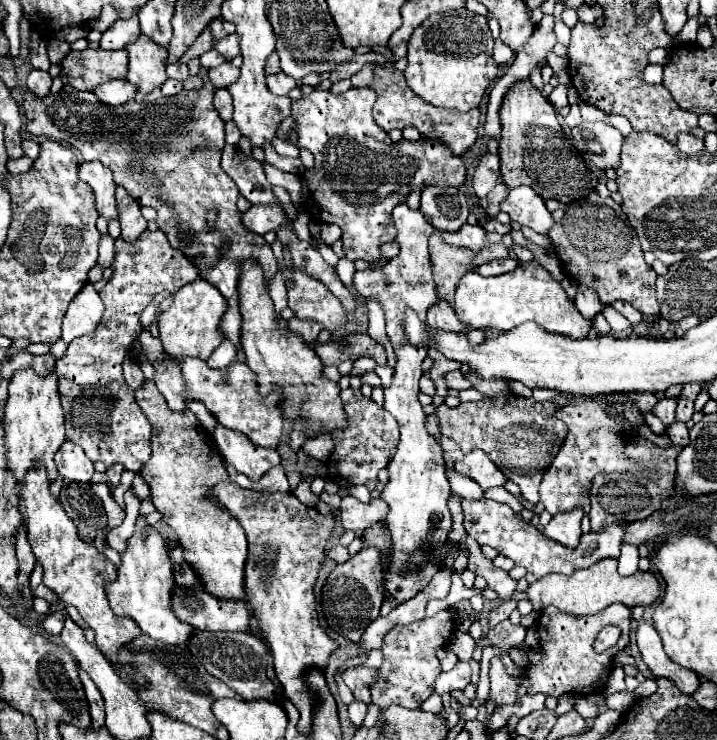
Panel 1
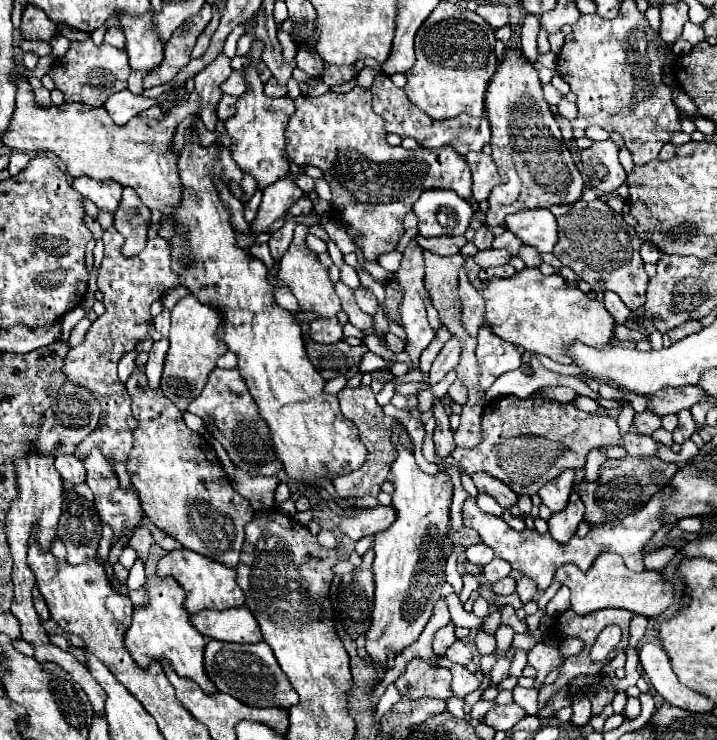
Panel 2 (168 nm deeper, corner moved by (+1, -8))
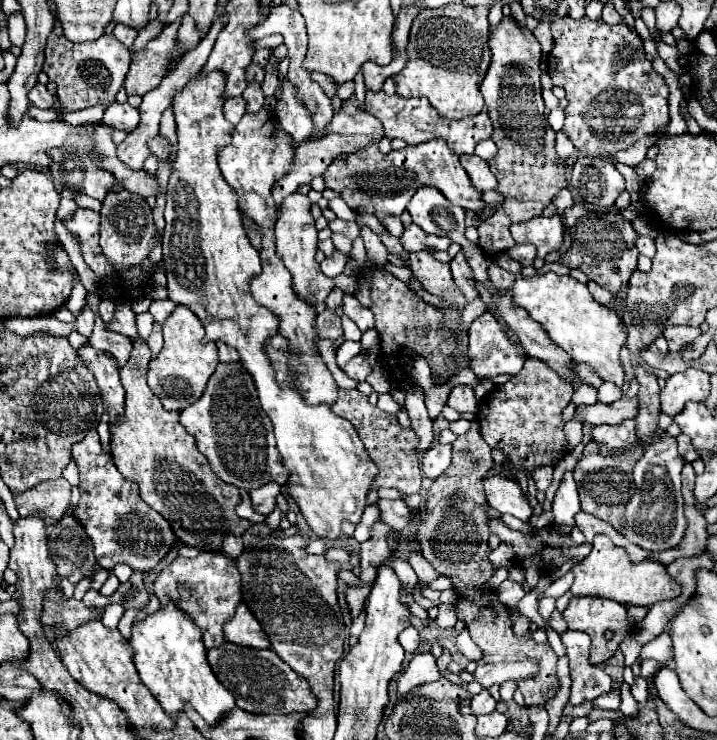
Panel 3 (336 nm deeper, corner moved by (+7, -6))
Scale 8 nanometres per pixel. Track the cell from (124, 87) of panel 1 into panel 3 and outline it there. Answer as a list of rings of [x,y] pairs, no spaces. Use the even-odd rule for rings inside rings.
[[[113,102],[113,104],[109,104],[109,108],[103,116],[103,124],[109,124],[111,128],[123,130],[123,132],[129,134],[139,124],[139,110],[129,106],[127,102],[125,104]]]

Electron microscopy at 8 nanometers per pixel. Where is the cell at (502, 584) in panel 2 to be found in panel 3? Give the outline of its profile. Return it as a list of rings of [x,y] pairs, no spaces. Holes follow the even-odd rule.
[[[505,580],[495,592],[497,592],[497,596],[501,598],[501,602],[503,602],[505,606],[509,606],[511,610],[515,610],[515,608],[517,608],[517,602],[525,596],[523,586],[517,584],[517,582],[513,582],[513,580]]]

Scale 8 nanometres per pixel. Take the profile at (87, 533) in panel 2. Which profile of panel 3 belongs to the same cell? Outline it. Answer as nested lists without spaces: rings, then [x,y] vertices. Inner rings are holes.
[[[69,508],[63,520],[49,528],[49,556],[57,566],[57,574],[67,578],[71,584],[81,582],[91,576],[97,568],[93,556],[93,544],[85,534],[85,528],[75,520],[73,510]]]

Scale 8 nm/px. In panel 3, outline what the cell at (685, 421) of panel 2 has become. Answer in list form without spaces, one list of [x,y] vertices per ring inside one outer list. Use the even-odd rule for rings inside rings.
[[[679,434],[679,436],[677,436],[677,442],[679,442],[679,452],[681,452],[681,456],[683,456],[687,462],[695,462],[695,460],[699,458],[697,452],[693,452],[693,446],[691,446],[689,436]]]

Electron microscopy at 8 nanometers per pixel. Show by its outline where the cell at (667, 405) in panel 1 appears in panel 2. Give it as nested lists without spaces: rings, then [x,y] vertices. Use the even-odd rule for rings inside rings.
[[[503,396],[493,402],[493,410],[483,412],[479,446],[473,449],[455,446],[451,455],[467,474],[487,472],[507,484],[513,492],[533,496],[563,470],[581,468],[587,452],[595,446],[625,446],[629,456],[655,456],[661,444],[653,440],[651,434],[663,428],[661,418],[645,410],[635,414],[633,422],[637,426],[637,434],[621,434],[613,418],[581,412],[571,402],[549,402],[539,396],[529,396],[527,400]]]

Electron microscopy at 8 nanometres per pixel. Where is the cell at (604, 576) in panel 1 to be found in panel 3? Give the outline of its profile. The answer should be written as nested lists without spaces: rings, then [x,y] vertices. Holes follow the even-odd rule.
[[[599,534],[593,540],[591,554],[577,566],[573,566],[575,582],[571,586],[573,596],[601,596],[615,600],[619,604],[633,606],[653,606],[661,600],[671,600],[681,594],[681,586],[665,572],[665,566],[653,558],[643,562],[631,562],[627,552],[611,542],[609,536]]]

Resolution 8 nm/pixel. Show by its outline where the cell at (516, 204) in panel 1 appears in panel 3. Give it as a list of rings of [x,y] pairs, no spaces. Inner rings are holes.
[[[537,216],[529,222],[513,224],[511,234],[519,244],[533,244],[537,248],[537,256],[545,258],[549,252],[557,252],[563,244],[563,222],[555,216]]]

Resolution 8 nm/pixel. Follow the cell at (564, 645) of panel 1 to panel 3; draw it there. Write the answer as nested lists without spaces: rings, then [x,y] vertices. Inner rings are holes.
[[[597,596],[571,598],[571,602],[569,602],[567,610],[563,612],[563,616],[565,616],[565,620],[567,620],[571,630],[581,630],[581,632],[587,632],[591,636],[591,664],[607,662],[613,656],[613,652],[619,648],[621,640],[625,636],[629,636],[629,632],[631,632],[631,624],[627,622],[625,606],[621,606],[621,604],[613,602],[613,600],[605,600],[605,598],[597,600]],[[609,628],[613,630],[613,638],[611,640],[605,638],[605,632]]]

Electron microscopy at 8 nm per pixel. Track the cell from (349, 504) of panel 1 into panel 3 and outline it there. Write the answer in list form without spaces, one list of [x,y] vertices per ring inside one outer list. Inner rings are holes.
[[[379,500],[381,520],[391,528],[403,532],[403,528],[411,522],[411,508],[405,500]]]

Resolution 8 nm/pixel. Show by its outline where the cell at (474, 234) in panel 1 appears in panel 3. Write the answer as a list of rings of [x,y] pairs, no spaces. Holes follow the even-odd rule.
[[[409,224],[405,226],[403,234],[401,234],[401,246],[407,252],[417,252],[417,250],[427,250],[427,248],[435,248],[435,250],[447,250],[451,240],[449,238],[439,238],[439,236],[429,236],[425,232],[421,232],[421,228],[417,224]]]

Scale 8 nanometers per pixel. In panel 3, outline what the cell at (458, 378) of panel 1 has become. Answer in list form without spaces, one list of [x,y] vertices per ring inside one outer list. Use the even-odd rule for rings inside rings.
[[[455,386],[449,394],[447,406],[451,406],[457,412],[475,412],[477,410],[477,398],[471,386]]]

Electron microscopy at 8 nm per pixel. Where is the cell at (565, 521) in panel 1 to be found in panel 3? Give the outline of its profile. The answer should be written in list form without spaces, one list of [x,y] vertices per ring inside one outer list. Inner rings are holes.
[[[565,472],[553,500],[553,514],[555,514],[555,528],[561,534],[571,534],[575,528],[573,516],[579,512],[579,496],[577,484],[573,480],[573,472]]]

